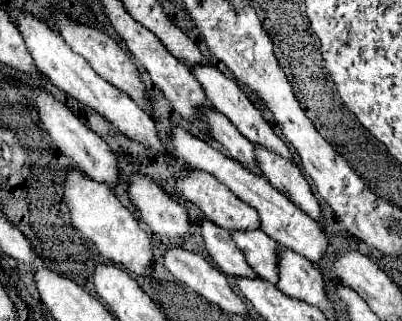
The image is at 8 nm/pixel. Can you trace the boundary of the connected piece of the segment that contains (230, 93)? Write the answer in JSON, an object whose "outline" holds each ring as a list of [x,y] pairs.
{"outline":[[[187,65],[191,69],[191,73],[199,79],[199,83],[203,85],[203,91],[207,93],[207,99],[211,101],[211,105],[221,111],[223,115],[227,115],[227,119],[239,129],[241,135],[245,135],[249,141],[255,141],[255,143],[261,143],[265,145],[267,149],[273,149],[277,151],[279,155],[287,157],[287,159],[293,159],[293,155],[289,153],[289,147],[281,141],[281,137],[271,129],[271,125],[263,119],[263,115],[255,109],[255,105],[247,99],[247,95],[239,89],[239,85],[235,81],[231,81],[229,77],[225,77],[215,65]]]}

